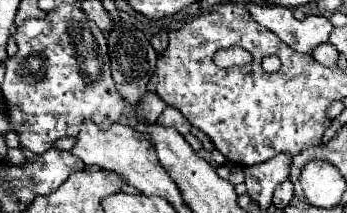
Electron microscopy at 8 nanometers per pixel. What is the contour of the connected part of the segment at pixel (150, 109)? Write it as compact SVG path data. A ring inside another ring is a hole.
M145 93L145 97L141 99L139 103L139 111L137 113L137 121L147 121L147 123L155 123L157 117L161 115L161 111L165 109L167 105L163 103L163 99L159 99L157 93Z

